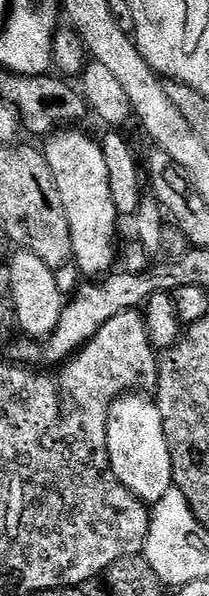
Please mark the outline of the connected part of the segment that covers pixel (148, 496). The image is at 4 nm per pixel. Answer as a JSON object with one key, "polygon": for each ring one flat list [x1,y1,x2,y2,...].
{"polygon":[[125,394,108,410,108,464,122,486,126,486,145,505,157,504,174,487,170,450,166,446,162,418,155,403,144,394]]}

